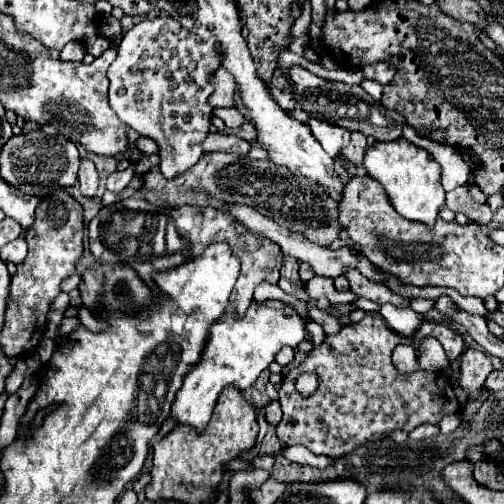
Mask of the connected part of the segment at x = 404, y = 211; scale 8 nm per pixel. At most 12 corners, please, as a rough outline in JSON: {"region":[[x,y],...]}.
{"region":[[404,137],[368,147],[364,167],[404,219],[446,205],[440,165]]}

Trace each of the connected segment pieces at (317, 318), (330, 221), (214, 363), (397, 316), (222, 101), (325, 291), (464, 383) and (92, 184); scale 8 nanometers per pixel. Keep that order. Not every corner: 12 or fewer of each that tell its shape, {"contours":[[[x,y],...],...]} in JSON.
{"contours":[[[312,304],[308,315],[322,325],[326,335],[334,335],[341,328],[336,317],[326,314]],[[206,153],[180,179],[144,175],[156,205],[256,207],[330,245],[336,201],[304,177]],[[268,299],[212,325],[172,401],[202,431],[226,387],[250,389],[304,321]],[[382,305],[380,315],[400,335],[416,331],[416,313]],[[224,67],[212,73],[212,107],[234,107],[236,83]],[[315,276],[303,285],[310,299],[326,297],[334,305],[356,301],[336,291],[330,278]],[[468,347],[460,355],[460,387],[482,389],[492,363]],[[80,159],[78,185],[82,195],[94,197],[98,189],[96,165]]]}

